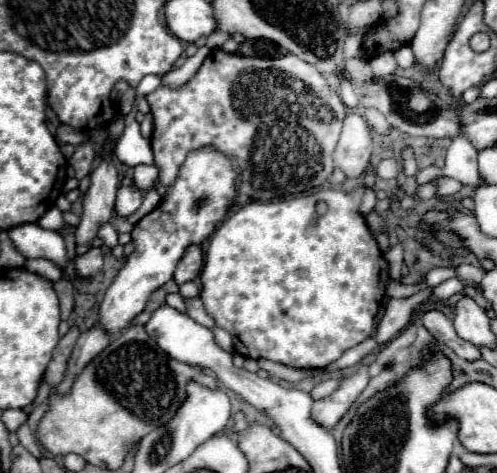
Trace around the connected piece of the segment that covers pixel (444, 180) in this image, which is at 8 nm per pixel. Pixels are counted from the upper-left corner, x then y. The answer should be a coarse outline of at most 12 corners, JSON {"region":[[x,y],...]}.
{"region":[[439,177],[437,195],[451,197],[463,187],[459,181]]}

